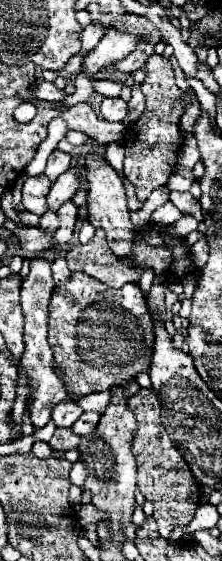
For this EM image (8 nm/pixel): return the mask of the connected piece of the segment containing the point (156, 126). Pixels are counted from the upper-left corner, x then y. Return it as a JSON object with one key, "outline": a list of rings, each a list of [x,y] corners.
{"outline":[[[152,54],[146,64],[146,78],[141,85],[141,91],[145,96],[146,108],[144,114],[134,122],[132,128],[126,130],[122,146],[124,146],[124,174],[134,184],[138,200],[148,200],[150,192],[166,186],[170,174],[176,168],[178,150],[182,144],[180,134],[180,116],[184,110],[178,106],[181,90],[176,86],[174,70],[168,58]]]}

